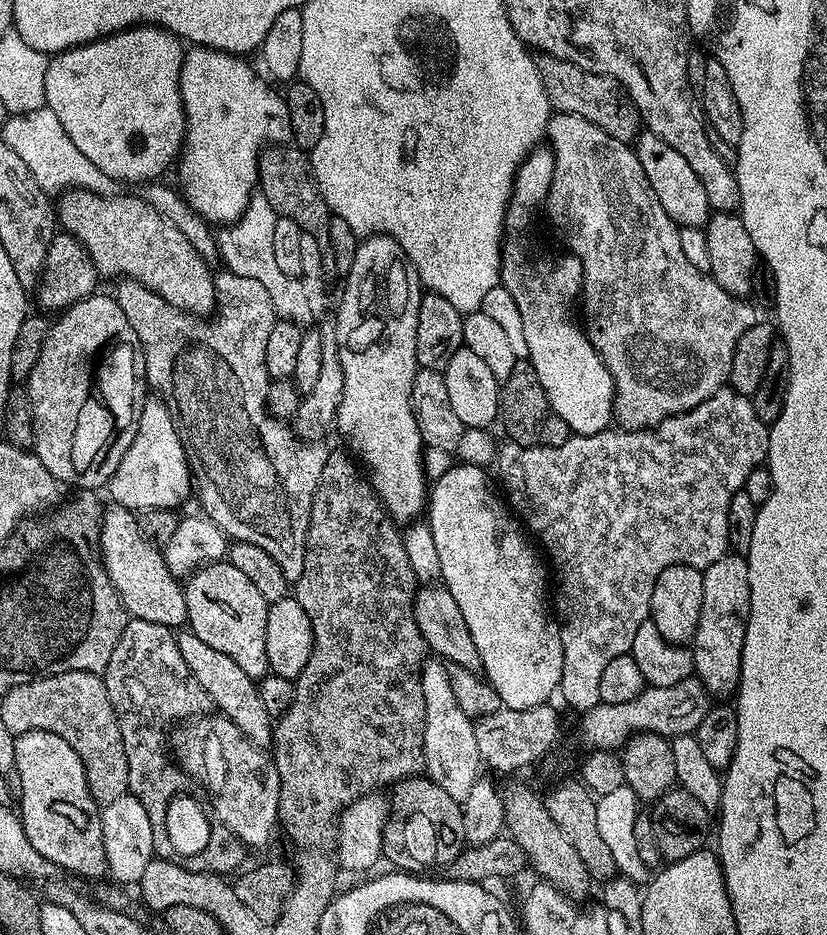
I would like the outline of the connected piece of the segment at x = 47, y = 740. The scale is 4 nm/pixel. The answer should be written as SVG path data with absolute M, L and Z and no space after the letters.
M29 728L21 733L16 736L14 742L14 762L18 762L18 778L20 779L18 815L21 822L24 823L26 838L30 842L30 846L34 846L34 850L38 850L38 854L42 854L42 858L47 860L49 865L56 867L57 864L58 867L65 868L66 871L73 872L76 876L85 876L88 880L96 880L100 875L103 877L108 871L108 863L104 860L104 847L102 846L102 822L100 821L102 808L90 794L90 786L86 782L86 770L82 766L82 758L78 758L74 746L70 746L70 742L66 742L66 738L58 738L58 734L50 734L46 730L38 730L37 728Z

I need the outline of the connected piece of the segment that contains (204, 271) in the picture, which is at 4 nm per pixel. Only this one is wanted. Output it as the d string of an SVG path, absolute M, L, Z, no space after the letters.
M74 190L61 195L58 200L58 224L63 231L70 233L90 254L97 273L101 277L116 276L133 280L158 294L170 306L194 316L207 317L216 307L216 281L213 269L202 254L190 246L190 241L165 217L142 200L139 195L118 196L100 195L97 192Z

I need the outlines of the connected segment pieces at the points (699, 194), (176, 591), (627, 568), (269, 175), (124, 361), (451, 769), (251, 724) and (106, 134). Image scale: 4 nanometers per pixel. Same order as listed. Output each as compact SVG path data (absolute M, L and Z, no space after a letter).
M647 130L641 131L636 137L634 147L638 162L642 162L642 174L646 174L650 190L654 190L658 202L662 202L662 210L666 210L668 217L680 228L703 228L714 209L706 198L706 189L702 182L698 182L698 174L694 174L686 158L682 158L682 154L674 150L674 146L662 142L658 134Z
M112 502L105 507L100 531L100 556L129 617L160 623L173 630L187 625L184 589L166 566L163 551L140 533L137 513L129 505Z
M725 386L710 398L706 398L706 402L682 414L668 416L663 422L651 428L615 430L616 432L605 430L593 436L572 434L566 442L562 442L562 446L553 448L527 448L511 442L499 445L500 480L504 483L505 493L503 492L503 495L506 497L507 507L519 517L523 527L538 541L550 565L550 576L554 581L554 615L559 623L562 638L562 678L558 692L559 695L564 695L564 700L570 707L577 708L577 713L588 712L595 704L600 703L598 685L602 679L602 673L606 670L606 665L614 658L631 653L634 634L638 634L638 626L642 626L642 622L649 619L652 610L650 598L654 594L654 582L658 574L662 574L662 570L675 564L685 564L691 568L703 570L709 568L714 562L718 562L718 558L729 555L730 498L734 498L734 494L743 489L746 478L750 478L750 470L761 467L767 461L768 430L769 425L764 424L762 418L758 418L751 399L738 394L731 386Z
M269 146L260 154L258 169L258 192L265 196L266 201L276 211L278 217L285 216L298 222L301 232L314 237L321 251L323 277L330 278L337 275L334 266L334 254L330 249L331 212L328 203L322 198L320 188L312 173L309 157L295 146Z
M124 321L124 328L117 331L117 340L105 349L97 365L96 392L101 403L106 405L112 414L116 433L114 440L120 444L120 448L125 448L125 450L129 449L130 443L134 440L134 434L137 432L142 406L148 399L146 390L148 391L148 383L141 343L138 342L138 336L134 333L130 322Z
M425 659L420 681L424 699L424 767L427 779L442 786L450 798L462 802L482 772L473 717L466 715L462 706L458 706L454 690L450 690L450 674L445 661Z
M190 630L181 631L176 640L190 674L212 700L212 708L219 715L232 720L234 726L238 726L238 730L247 740L254 742L262 749L267 749L272 742L274 717L266 710L266 706L262 706L257 681L252 680L250 674L243 672L228 655L206 646L206 642L202 642L202 638L198 638Z
M137 26L125 28L122 32L115 32L109 36L103 36L101 40L95 40L89 44L80 44L76 48L67 48L64 52L57 52L49 59L46 70L46 106L58 116L62 129L70 136L78 149L86 154L94 162L98 170L109 176L115 182L125 180L128 184L143 186L149 182L156 182L161 179L163 172L168 167L177 163L184 145L184 107L180 97L180 71L186 48L180 37L169 32L167 28L155 26Z

